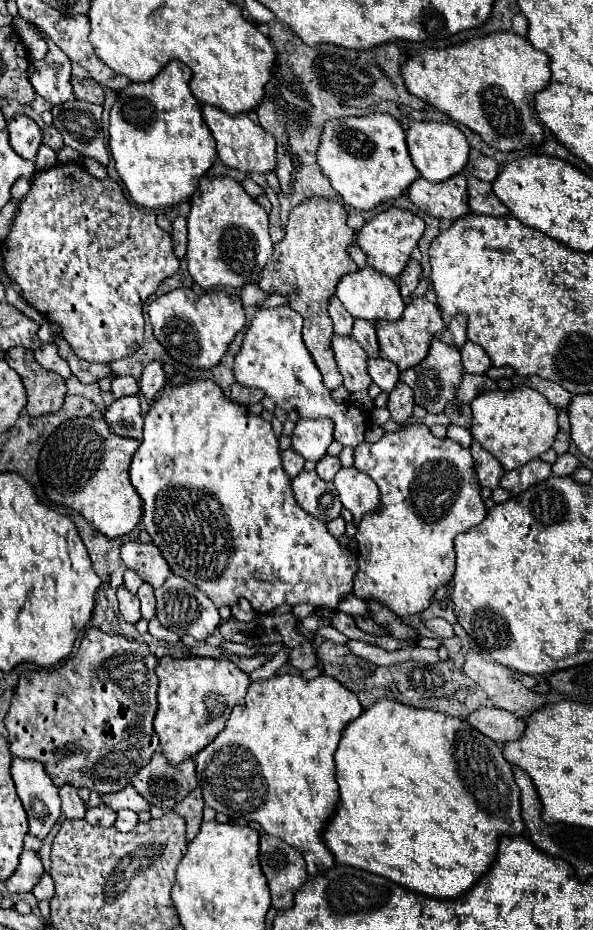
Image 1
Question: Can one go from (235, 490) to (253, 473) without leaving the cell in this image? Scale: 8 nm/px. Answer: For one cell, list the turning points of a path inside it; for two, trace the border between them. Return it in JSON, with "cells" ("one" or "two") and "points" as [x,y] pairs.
{"cells":"one","points":[[239,477]]}

